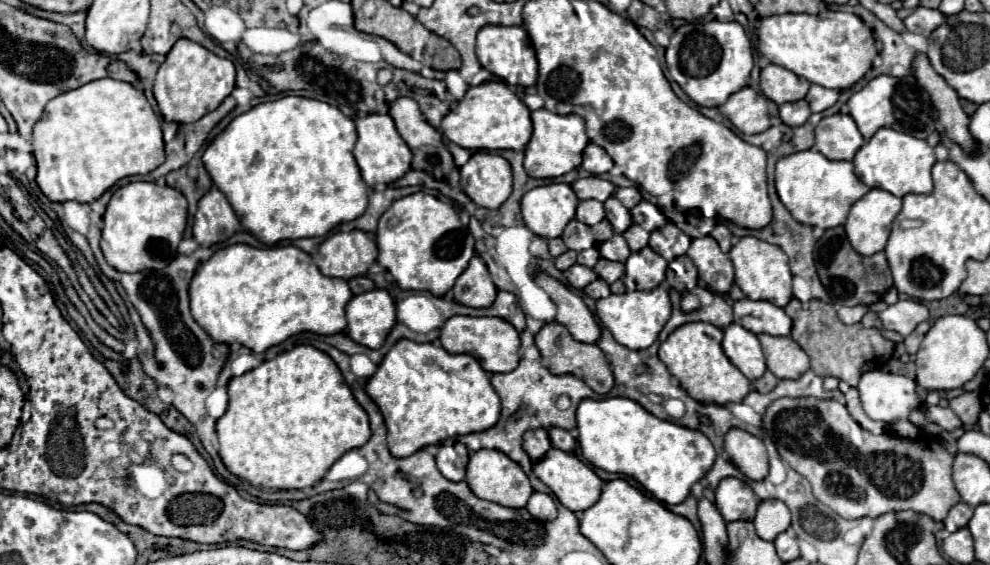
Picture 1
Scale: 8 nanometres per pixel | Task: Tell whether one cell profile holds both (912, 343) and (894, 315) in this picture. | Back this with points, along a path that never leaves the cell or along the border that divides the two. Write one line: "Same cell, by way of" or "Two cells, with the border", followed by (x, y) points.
Two cells, with the border (905, 338), (920, 323), (928, 322)

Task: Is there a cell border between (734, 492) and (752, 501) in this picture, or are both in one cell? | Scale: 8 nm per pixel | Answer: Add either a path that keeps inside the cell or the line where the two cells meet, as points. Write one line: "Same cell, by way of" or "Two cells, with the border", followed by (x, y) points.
Same cell, by way of (744, 495)

